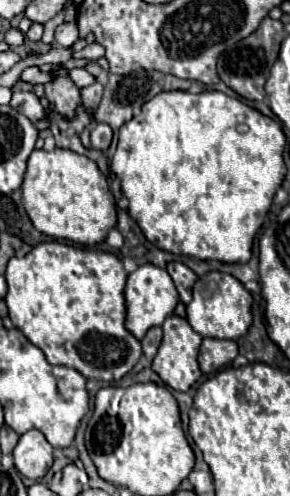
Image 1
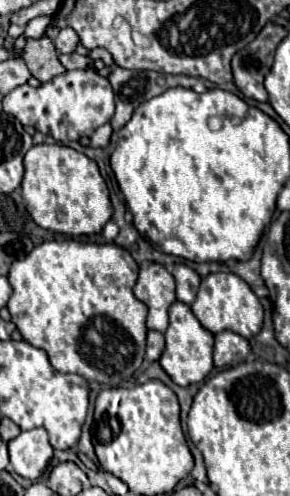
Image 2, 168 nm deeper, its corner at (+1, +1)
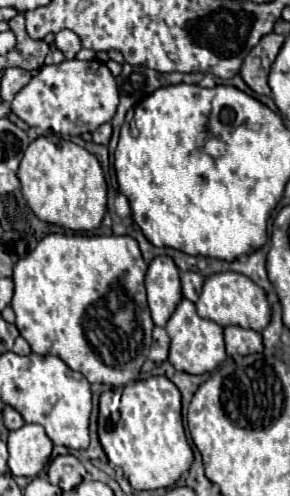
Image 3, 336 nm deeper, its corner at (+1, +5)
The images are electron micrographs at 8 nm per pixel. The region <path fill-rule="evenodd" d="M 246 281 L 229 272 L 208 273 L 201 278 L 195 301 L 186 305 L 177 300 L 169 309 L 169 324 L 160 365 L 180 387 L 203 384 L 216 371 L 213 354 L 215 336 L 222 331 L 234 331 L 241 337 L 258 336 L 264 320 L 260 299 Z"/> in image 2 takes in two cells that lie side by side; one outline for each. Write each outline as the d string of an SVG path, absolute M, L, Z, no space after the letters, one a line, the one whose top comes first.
M229 272L208 273L201 278L195 301L191 304L196 319L204 329L216 336L222 331L234 331L241 337L251 339L258 336L264 320L264 309L260 299L246 281Z
M177 300L169 309L169 324L165 335L165 348L160 356L160 365L180 387L203 384L216 371L213 354L215 335L204 329L196 319L191 305Z

